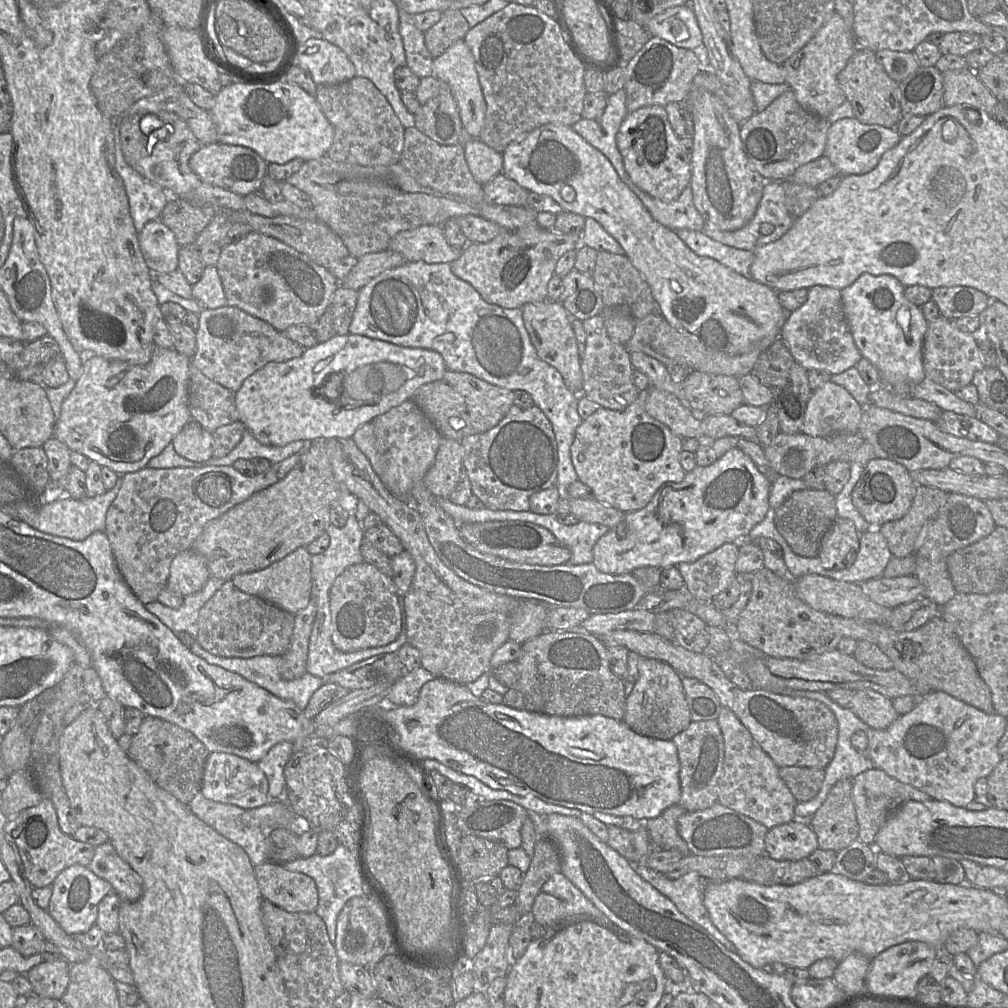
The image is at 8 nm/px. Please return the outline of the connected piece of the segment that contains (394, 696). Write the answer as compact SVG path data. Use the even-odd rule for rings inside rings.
M422 666L408 671L389 688L387 697L376 707L389 710L399 706L412 706L417 702L422 686L434 678L436 678L435 675Z

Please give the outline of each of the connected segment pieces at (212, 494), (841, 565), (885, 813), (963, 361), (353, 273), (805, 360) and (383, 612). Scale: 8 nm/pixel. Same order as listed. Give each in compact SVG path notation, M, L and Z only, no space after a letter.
M232 465L174 468L146 466L136 472L122 475L122 486L107 510L104 532L117 568L127 586L143 605L157 601L159 593L166 587L173 558L191 548L209 522L279 480L272 467L264 473L245 476Z
M837 517L824 534L818 557L826 569L841 570L850 567L855 561L860 545L860 533L854 522Z
M878 768L865 770L852 778L852 796L859 827L858 839L872 845L875 836L887 818L907 801L926 801L931 799L921 790L903 783Z
M941 315L928 322L922 360L925 377L951 392L971 384L974 374L985 367L973 336L960 331L953 321Z
M388 249L365 254L358 258L357 264L340 282L340 285L358 291L383 271L405 263L407 260L402 254Z
M816 285L808 289L806 302L798 309L787 313L779 338L786 343L794 360L807 371L824 370L831 375L840 374L854 367L862 358L843 312L841 291L828 286Z
M362 562L347 567L330 589L332 641L342 652L385 646L395 641L401 631L399 596L391 576Z

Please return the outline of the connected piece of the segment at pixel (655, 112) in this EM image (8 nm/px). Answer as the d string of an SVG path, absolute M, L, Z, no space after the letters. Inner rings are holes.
M647 106L628 113L616 135L624 167L631 181L643 192L663 202L679 198L691 184L691 158L675 134L663 106Z

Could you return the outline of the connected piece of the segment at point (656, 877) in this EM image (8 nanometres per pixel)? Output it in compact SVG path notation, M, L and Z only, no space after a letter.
M644 863L633 864L633 868L642 879L670 899L688 919L704 928L727 950L736 953L736 947L714 926L703 904L703 891L707 882L705 878L697 872L689 872L671 880Z

